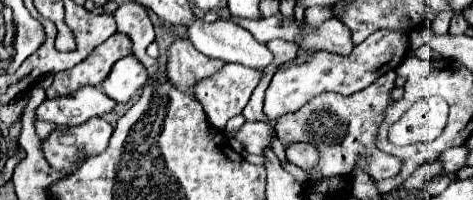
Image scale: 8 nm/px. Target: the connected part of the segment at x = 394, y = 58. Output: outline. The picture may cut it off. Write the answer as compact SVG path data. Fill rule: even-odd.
M376 31L364 43L356 45L350 55L334 55L328 51L316 51L306 63L294 63L288 69L278 69L266 89L264 113L280 117L284 113L294 113L306 105L312 97L334 91L340 95L352 95L372 85L380 75L396 69L408 53L408 31Z

